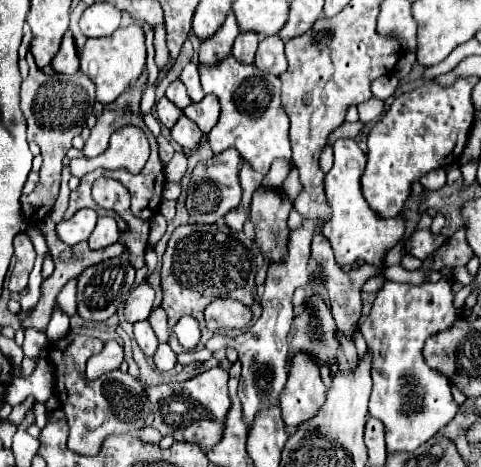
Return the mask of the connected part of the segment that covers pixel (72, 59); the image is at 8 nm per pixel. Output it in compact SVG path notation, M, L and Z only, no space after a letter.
M67 31L67 33L63 35L61 49L59 49L57 55L53 57L51 67L53 67L57 73L67 73L67 75L79 71L79 55L77 55L77 47L75 47L75 41L73 41L71 31Z

